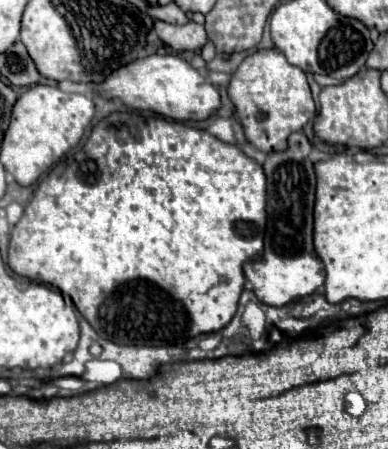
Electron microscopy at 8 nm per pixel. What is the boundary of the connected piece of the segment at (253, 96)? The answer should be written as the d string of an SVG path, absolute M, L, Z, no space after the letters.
M260 49L248 55L232 75L228 95L236 107L236 119L244 125L248 143L264 153L286 149L290 133L300 131L316 115L306 73L290 65L278 49Z

